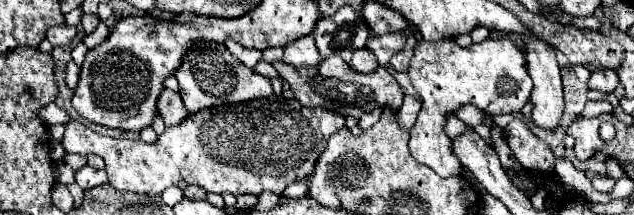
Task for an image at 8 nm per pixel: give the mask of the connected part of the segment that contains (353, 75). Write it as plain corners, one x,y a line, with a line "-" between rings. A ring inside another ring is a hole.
329,56
319,62
319,68
291,68
291,64
277,60
273,62
275,70
279,72
281,80
285,80
295,94
295,98
303,106
319,106
325,110
333,110
343,116
355,116
361,118
363,112
371,112
377,106
391,106
403,104
403,90
397,84
397,80
391,76
391,72
383,66
379,66
375,72
359,74
347,66
339,56

